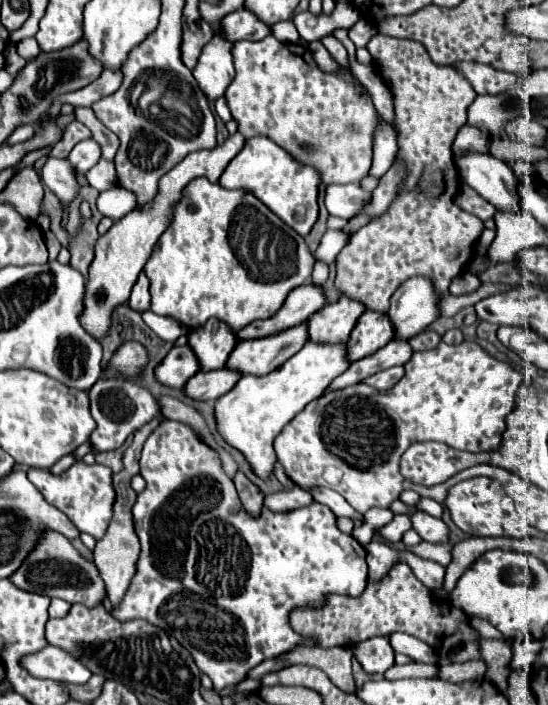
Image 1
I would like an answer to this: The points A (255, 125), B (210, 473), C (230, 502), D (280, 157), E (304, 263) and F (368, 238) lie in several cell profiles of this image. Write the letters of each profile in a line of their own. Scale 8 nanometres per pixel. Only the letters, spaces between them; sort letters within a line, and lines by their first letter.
A
B C
D
E
F

